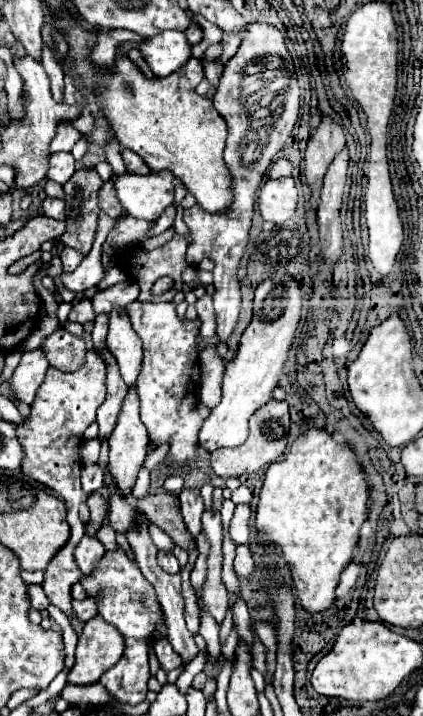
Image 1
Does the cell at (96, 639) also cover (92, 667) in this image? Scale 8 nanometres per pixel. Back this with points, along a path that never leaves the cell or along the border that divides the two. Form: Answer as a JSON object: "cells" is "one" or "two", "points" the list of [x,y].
{"cells":"one","points":[[91,653]]}

